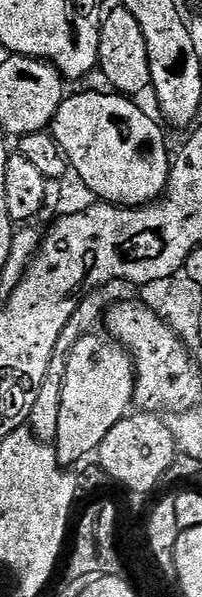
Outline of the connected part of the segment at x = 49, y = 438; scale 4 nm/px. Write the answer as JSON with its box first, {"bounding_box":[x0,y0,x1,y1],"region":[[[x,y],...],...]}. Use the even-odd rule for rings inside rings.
{"bounding_box":[27,281,121,444],"region":[[[121,281],[106,283],[102,287],[98,287],[81,299],[79,308],[75,309],[74,316],[67,321],[66,328],[59,335],[58,344],[51,355],[51,365],[47,365],[47,377],[43,381],[43,385],[39,389],[39,393],[35,397],[35,405],[31,405],[31,409],[27,413],[27,426],[37,438],[50,444],[57,437],[57,426],[59,425],[59,405],[63,401],[63,385],[61,379],[66,375],[66,363],[69,360],[70,349],[79,342],[86,334],[90,334],[96,327],[97,323],[102,320],[105,312],[115,303],[121,296]]]}

